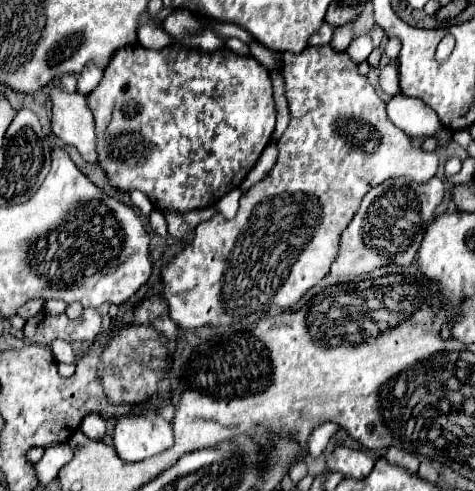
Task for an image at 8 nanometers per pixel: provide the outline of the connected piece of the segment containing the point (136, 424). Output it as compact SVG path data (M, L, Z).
M157 411L125 415L115 421L113 445L123 461L141 461L173 445L171 423Z

